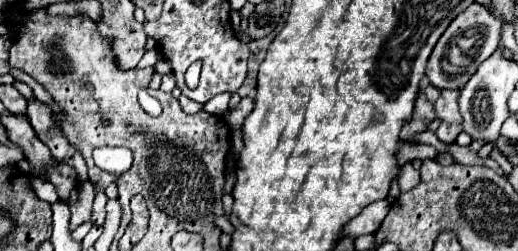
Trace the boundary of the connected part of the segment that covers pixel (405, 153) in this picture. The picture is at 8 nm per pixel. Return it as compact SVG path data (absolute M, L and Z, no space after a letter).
M403 141L397 151L397 163L399 163L399 167L403 167L407 161L413 161L413 159L435 160L437 155L437 150L430 145L415 143L415 141Z

